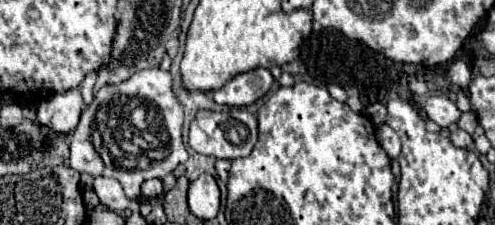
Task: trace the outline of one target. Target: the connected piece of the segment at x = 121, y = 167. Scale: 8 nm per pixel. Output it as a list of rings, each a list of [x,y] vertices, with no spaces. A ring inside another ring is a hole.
[[[143,69],[143,71],[139,71],[139,73],[135,73],[133,77],[129,77],[127,81],[123,81],[123,83],[119,83],[119,85],[105,85],[105,87],[101,87],[101,89],[99,89],[97,93],[95,93],[95,97],[93,97],[93,101],[91,101],[91,105],[87,105],[87,107],[83,109],[83,113],[81,113],[81,121],[79,121],[79,125],[77,125],[77,129],[73,131],[73,135],[71,135],[71,167],[73,167],[73,169],[77,169],[79,173],[89,173],[89,175],[93,175],[93,177],[97,177],[97,175],[103,175],[103,177],[113,177],[113,179],[117,179],[117,181],[121,183],[121,187],[125,189],[125,195],[127,195],[129,199],[133,199],[133,201],[139,201],[139,199],[141,199],[141,183],[143,183],[143,181],[147,181],[147,179],[153,179],[153,177],[165,177],[165,175],[169,175],[169,173],[173,173],[173,171],[175,171],[175,167],[177,167],[179,163],[185,163],[185,161],[187,161],[187,151],[185,151],[185,145],[183,145],[183,139],[181,139],[181,129],[183,129],[183,109],[181,109],[181,105],[179,105],[179,101],[177,101],[177,97],[175,97],[175,93],[173,93],[173,89],[171,89],[171,73],[169,73],[169,71],[161,71],[161,69]],[[135,109],[145,109],[145,123],[147,123],[147,129],[139,129],[137,125],[133,125],[133,121],[131,121],[131,115],[133,115],[133,111],[135,111]],[[125,121],[131,121],[131,133],[133,133],[133,137],[131,137],[131,139],[123,139],[123,123],[125,123]],[[103,129],[111,129],[111,133],[113,133],[113,139],[117,141],[117,145],[119,145],[119,147],[121,147],[121,151],[125,153],[123,157],[113,157],[113,155],[109,153],[109,149],[105,147],[105,143],[103,143],[103,139],[101,139],[101,135],[103,135]]]

